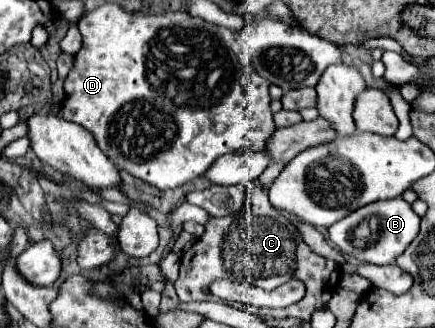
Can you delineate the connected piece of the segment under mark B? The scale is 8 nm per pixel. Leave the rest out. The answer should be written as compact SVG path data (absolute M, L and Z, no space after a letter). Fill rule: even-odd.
M393 198L387 202L373 202L367 204L355 212L351 212L347 218L335 222L329 226L329 240L347 256L369 262L369 264L391 264L395 258L409 246L409 242L419 232L419 216L413 212L411 204L403 202L401 198ZM361 224L367 224L369 230L353 230Z

